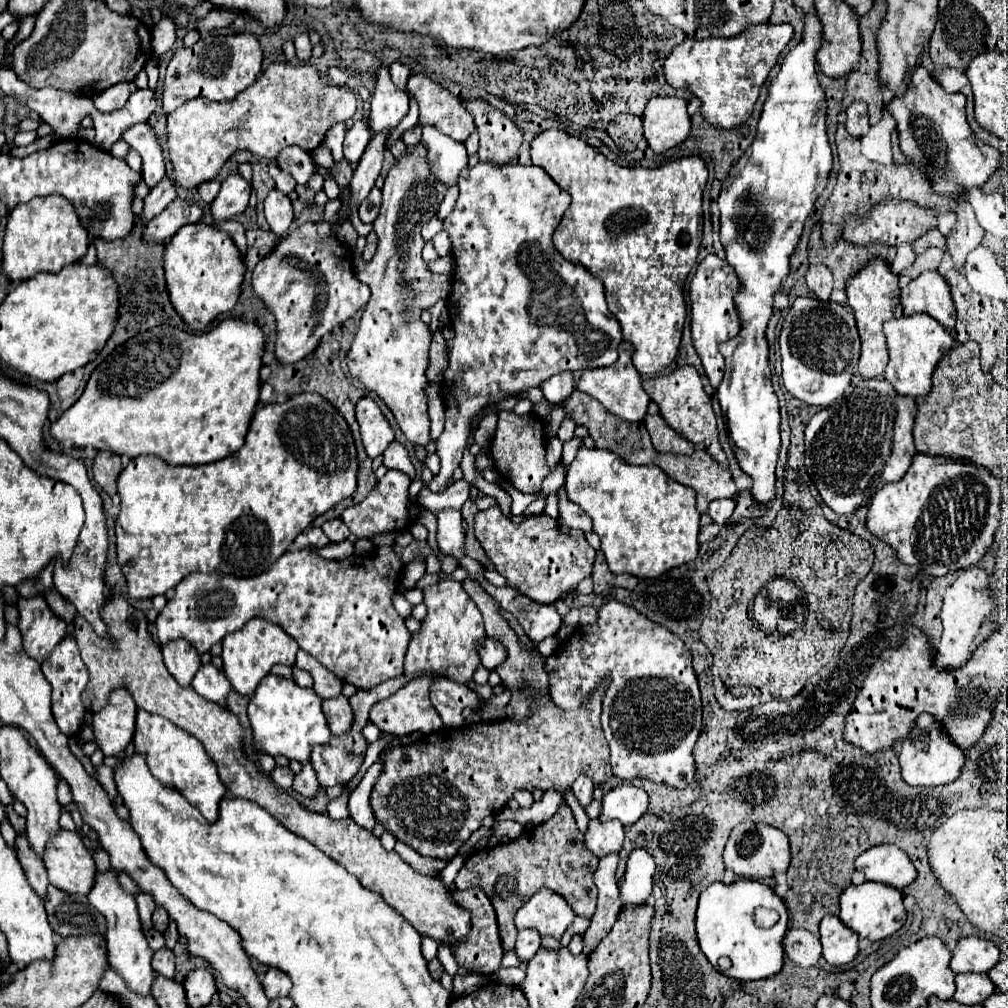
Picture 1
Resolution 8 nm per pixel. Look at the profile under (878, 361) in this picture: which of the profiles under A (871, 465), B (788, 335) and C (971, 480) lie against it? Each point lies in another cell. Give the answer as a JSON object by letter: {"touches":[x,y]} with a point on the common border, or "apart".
{"A":{"touches":[872,378]},"B":{"touches":[858,335]},"C":"apart"}

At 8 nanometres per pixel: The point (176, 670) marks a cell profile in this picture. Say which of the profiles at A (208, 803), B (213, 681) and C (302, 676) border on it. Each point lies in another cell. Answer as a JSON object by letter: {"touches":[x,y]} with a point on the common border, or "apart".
{"A":"apart","B":{"touches":[195,674]},"C":"apart"}

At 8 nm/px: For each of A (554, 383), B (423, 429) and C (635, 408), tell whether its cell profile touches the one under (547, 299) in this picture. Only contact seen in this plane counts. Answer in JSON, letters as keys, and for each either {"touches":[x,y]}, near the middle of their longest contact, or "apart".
{"A":{"touches":[554,375]},"B":{"touches":[450,288]},"C":{"touches":[607,365]}}

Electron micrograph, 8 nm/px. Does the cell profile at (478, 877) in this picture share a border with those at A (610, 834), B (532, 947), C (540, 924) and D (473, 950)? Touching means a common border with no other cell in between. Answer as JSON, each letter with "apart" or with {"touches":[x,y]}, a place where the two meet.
{"A":{"touches":[589,849]},"B":{"touches":[515,941]},"C":{"touches":[535,893]},"D":{"touches":[493,909]}}

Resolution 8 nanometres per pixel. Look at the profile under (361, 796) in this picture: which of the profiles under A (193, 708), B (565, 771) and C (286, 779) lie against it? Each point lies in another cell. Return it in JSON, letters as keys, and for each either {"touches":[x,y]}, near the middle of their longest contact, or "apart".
{"A":{"touches":[359,825]},"B":{"touches":[371,790]},"C":"apart"}

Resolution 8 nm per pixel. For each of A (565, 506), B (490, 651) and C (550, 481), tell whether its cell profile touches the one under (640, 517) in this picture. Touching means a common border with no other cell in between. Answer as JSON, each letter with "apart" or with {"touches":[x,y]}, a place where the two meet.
{"A":{"touches":[579,507]},"B":"apart","C":{"touches":[565,476]}}

